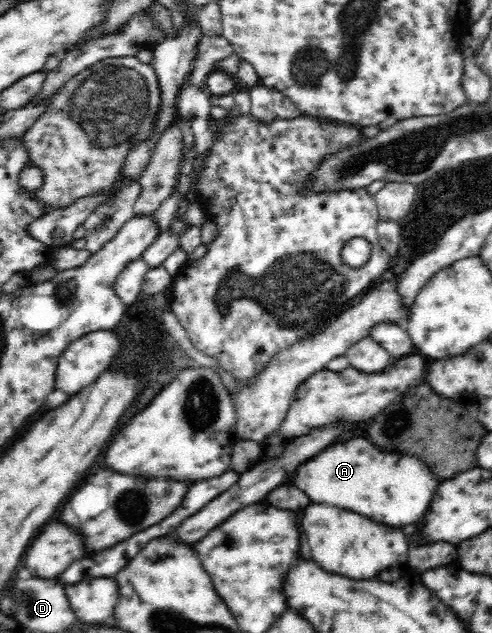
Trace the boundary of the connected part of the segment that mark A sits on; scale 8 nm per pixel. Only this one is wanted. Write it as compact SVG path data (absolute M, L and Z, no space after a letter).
M364 438L326 448L322 454L302 464L294 476L294 486L306 492L312 502L352 510L392 527L418 522L430 506L438 484L436 476L420 458L386 454Z

